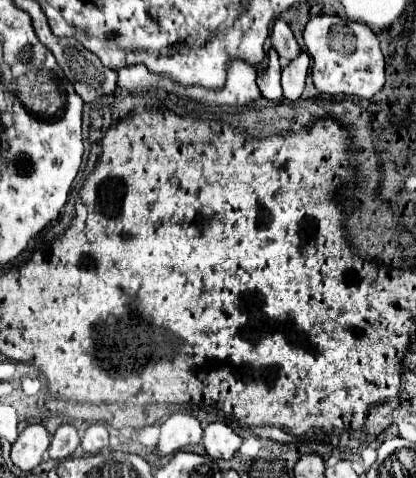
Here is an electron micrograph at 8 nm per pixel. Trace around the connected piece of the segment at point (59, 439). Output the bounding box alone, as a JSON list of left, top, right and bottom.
[49,425,79,461]

